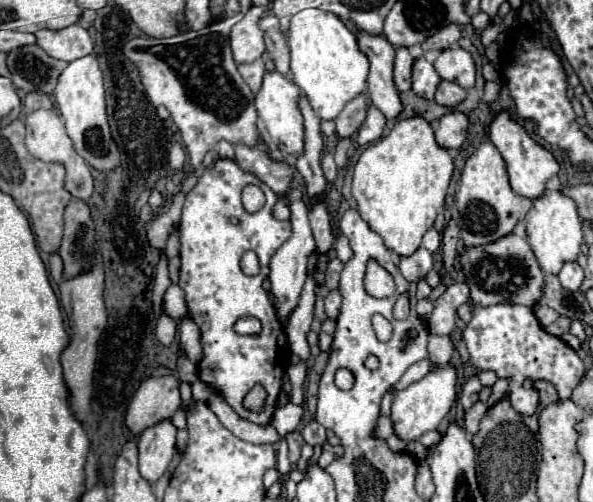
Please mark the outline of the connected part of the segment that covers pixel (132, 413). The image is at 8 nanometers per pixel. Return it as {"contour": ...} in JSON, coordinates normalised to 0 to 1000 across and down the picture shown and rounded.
{"contour":[[[292,745],[251,753],[231,773],[211,837],[218,857],[234,869],[248,849],[261,849],[265,841],[288,833],[302,809],[302,753]]]}

